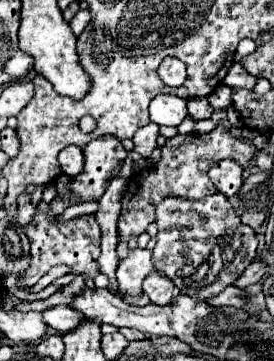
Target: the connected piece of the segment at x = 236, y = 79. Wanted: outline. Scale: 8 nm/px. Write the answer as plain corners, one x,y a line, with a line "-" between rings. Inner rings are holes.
236,62
236,64
228,70
228,74
226,74
226,78
224,78
224,84
230,86
230,88
246,88
246,90
252,90
252,88
256,86
256,82
258,82
258,78
252,76
252,74
248,74
248,72
242,68
240,62

